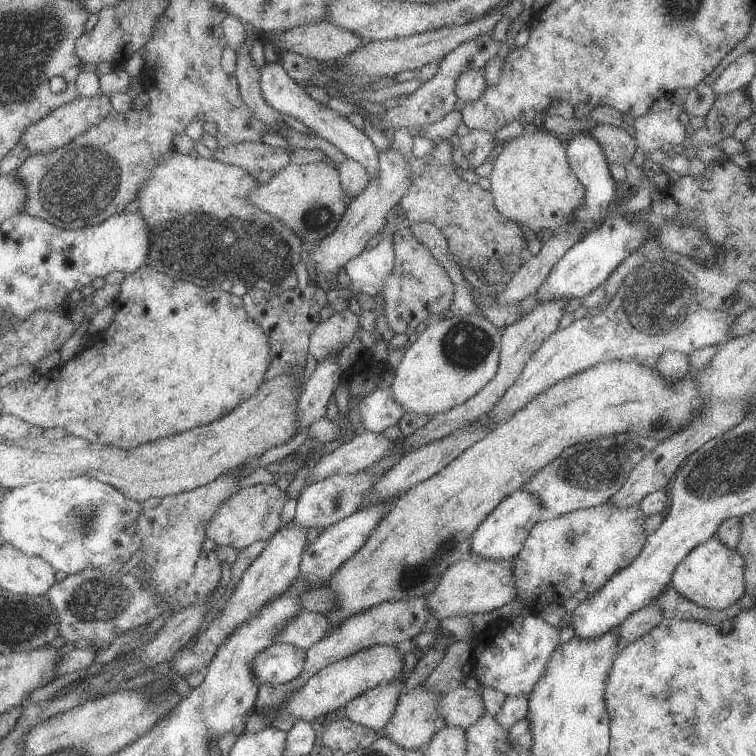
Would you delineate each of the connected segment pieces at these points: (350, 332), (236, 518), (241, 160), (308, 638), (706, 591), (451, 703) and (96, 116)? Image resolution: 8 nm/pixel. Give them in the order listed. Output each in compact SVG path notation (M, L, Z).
M348 307L344 312L335 312L328 320L322 320L312 333L312 336L309 338L309 353L317 361L323 361L324 359L339 355L341 350L346 348L351 342L359 326L358 310L355 307Z
M259 483L240 489L234 496L223 502L217 513L209 520L206 527L206 536L220 546L234 546L242 550L256 540L270 540L278 532L282 520L280 513L289 496L286 491L274 485Z
M240 143L212 151L216 160L242 167L260 183L266 183L291 162L290 152L262 143Z
M304 610L287 623L286 628L275 637L275 642L290 643L307 651L330 634L330 624L331 620L325 614Z
M714 536L709 541L695 546L678 563L671 578L672 587L692 602L714 611L719 611L732 606L746 593L745 562L742 555L733 548L728 548L718 537Z
M466 686L446 691L439 696L439 711L447 722L447 726L459 726L467 729L477 723L484 714L482 692Z
M99 92L99 94L94 97L79 96L76 100L55 108L42 120L29 126L22 135L20 143L22 143L32 155L56 150L58 147L64 146L71 140L74 140L78 135L85 133L92 127L96 127L97 124L100 124L112 111L113 108L112 105L110 105L109 96L102 92Z

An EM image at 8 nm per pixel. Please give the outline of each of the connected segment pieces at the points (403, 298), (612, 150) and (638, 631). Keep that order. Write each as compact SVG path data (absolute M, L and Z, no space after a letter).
M400 226L393 234L395 263L390 275L384 279L381 297L384 300L384 315L395 334L409 335L432 313L441 313L451 308L455 288L447 270L439 260L416 240L408 227Z
M610 123L599 124L591 130L590 134L600 143L609 163L625 165L632 160L637 142L626 128L623 129Z
M658 600L629 614L618 627L621 636L619 650L650 632L655 626L660 625L663 618L664 614Z

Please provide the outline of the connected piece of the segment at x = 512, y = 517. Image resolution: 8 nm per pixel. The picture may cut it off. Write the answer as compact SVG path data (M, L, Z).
M518 489L509 497L503 498L486 517L486 520L474 531L471 552L474 555L495 561L513 559L522 550L534 525L546 517L546 510L539 498L531 492Z

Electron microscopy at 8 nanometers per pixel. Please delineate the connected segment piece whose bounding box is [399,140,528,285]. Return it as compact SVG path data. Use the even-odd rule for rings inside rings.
M435 140L436 149L422 158L410 154L412 186L402 197L406 218L435 224L446 237L450 252L462 270L470 268L486 284L507 284L514 273L525 263L527 242L522 227L500 214L491 191L476 183L468 183L456 173L449 141Z

